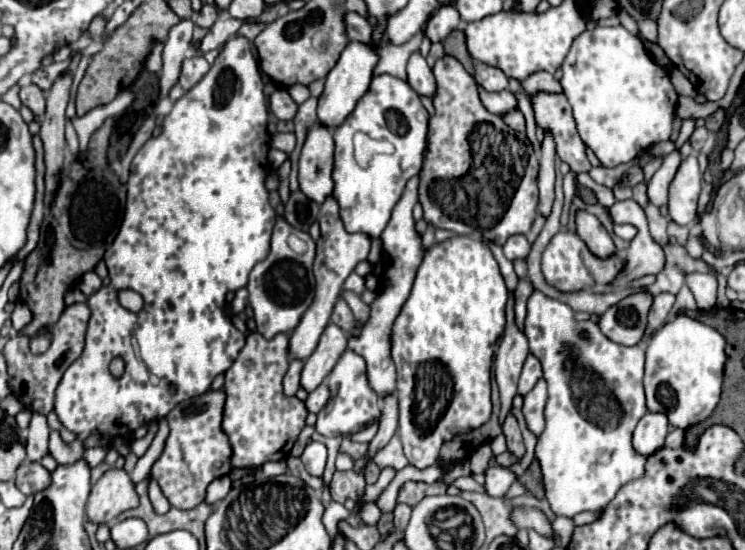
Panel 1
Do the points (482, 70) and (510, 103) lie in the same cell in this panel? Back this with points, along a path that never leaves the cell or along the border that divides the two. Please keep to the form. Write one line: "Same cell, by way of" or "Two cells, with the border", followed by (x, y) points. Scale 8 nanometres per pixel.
Two cells, with the border (477, 85), (483, 86), (483, 89), (486, 89), (488, 92), (500, 92), (500, 90), (508, 89)

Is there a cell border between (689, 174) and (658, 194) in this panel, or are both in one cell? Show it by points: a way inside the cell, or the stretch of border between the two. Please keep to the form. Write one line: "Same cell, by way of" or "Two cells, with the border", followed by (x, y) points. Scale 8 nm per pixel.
Two cells, with the border (667, 205), (670, 184), (683, 159)

